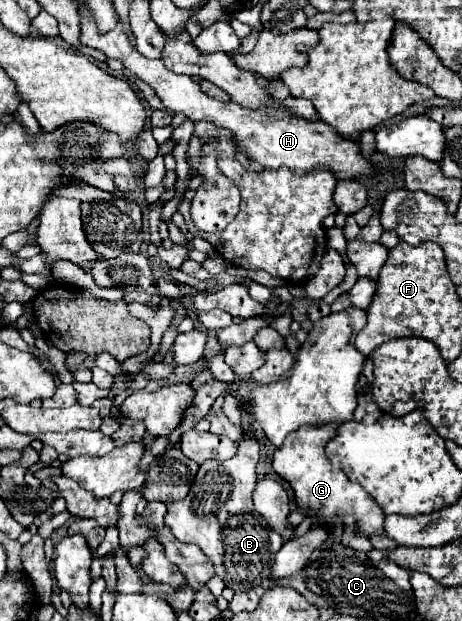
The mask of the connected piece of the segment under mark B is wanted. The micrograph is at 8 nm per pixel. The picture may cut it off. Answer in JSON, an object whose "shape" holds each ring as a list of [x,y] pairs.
{"shape":[[[240,425],[242,451],[226,461],[204,461],[196,473],[190,493],[182,501],[168,501],[164,523],[182,543],[194,543],[214,563],[216,575],[234,591],[248,591],[270,577],[282,537],[270,529],[266,519],[254,511],[252,493],[256,487],[256,463],[260,445],[252,431]]]}

